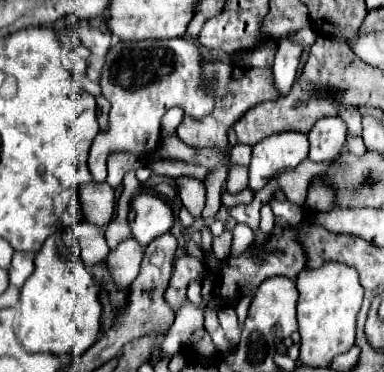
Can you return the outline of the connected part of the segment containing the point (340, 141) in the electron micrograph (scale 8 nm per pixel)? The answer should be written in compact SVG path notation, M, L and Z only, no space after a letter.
M324 117L310 129L308 139L312 161L334 159L346 145L346 125L340 117Z

